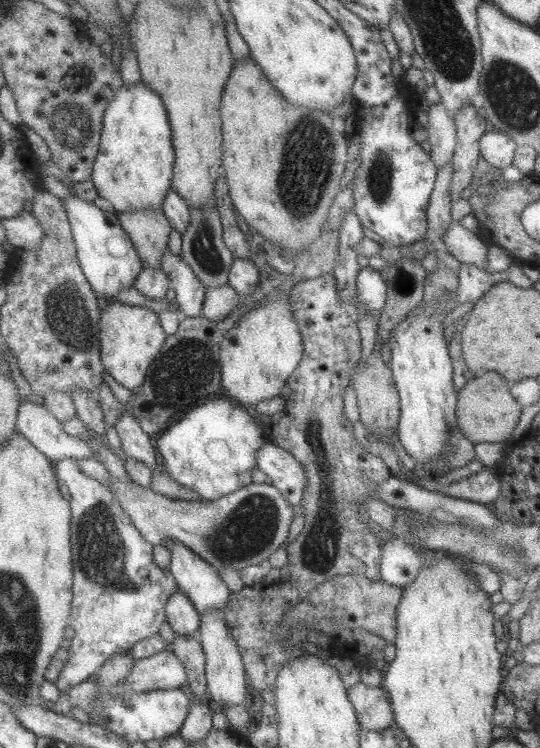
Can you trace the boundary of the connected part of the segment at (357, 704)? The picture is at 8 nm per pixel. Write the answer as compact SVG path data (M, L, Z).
M360 681L347 689L360 729L377 732L393 726L393 711L387 691L381 686L371 687Z

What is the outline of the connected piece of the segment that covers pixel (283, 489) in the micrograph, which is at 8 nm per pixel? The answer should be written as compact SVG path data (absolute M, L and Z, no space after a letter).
M269 441L261 444L255 456L256 469L270 479L272 485L290 506L300 504L306 475L291 453Z

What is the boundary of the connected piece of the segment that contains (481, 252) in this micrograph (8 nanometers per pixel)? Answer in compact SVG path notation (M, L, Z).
M451 221L443 233L443 242L448 254L460 264L477 265L485 270L487 246L480 234L465 229L459 222Z

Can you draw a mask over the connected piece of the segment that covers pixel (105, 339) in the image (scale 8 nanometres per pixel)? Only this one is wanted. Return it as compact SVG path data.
M118 300L101 303L100 307L98 326L101 364L115 382L132 393L139 392L149 363L163 346L166 337L157 314L143 306L131 306Z

